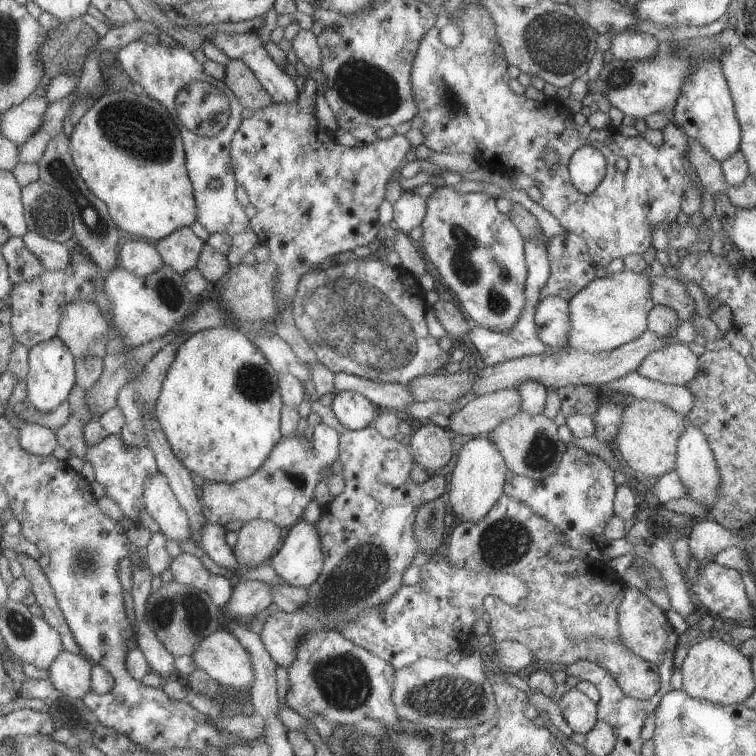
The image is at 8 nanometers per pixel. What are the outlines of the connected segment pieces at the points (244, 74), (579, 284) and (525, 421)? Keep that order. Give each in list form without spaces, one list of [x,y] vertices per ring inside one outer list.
[[[230,59],[226,69],[228,77],[225,81],[239,97],[243,107],[254,112],[275,103],[272,94],[267,92],[252,68],[241,59]]]
[[[563,231],[561,234],[546,239],[545,243],[549,276],[539,289],[538,300],[548,296],[558,296],[568,301],[596,278],[595,262],[591,259],[585,240],[577,233]]]
[[[521,410],[515,416],[504,420],[487,437],[500,448],[508,469],[514,475],[525,475],[542,481],[556,471],[566,449],[564,441],[559,437],[559,426],[555,423],[543,413],[534,415]]]

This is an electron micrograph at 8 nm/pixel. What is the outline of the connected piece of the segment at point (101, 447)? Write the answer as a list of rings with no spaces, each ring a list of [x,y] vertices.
[[[110,434],[95,446],[88,447],[85,461],[93,466],[95,480],[105,486],[106,500],[118,504],[133,525],[140,526],[137,520],[139,520],[139,508],[145,509],[144,482],[149,475],[159,471],[156,452],[149,446],[130,447],[121,435]]]

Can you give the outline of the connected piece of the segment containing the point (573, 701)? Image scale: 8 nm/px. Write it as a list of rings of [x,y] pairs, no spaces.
[[[575,687],[565,691],[557,701],[564,721],[572,732],[587,734],[598,721],[596,704]]]

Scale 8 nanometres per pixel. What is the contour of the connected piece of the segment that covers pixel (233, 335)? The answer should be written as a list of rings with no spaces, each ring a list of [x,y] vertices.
[[[215,327],[191,335],[179,347],[156,404],[156,417],[177,458],[190,471],[205,480],[231,484],[257,472],[284,437],[284,403],[279,372],[264,352],[236,327]]]

